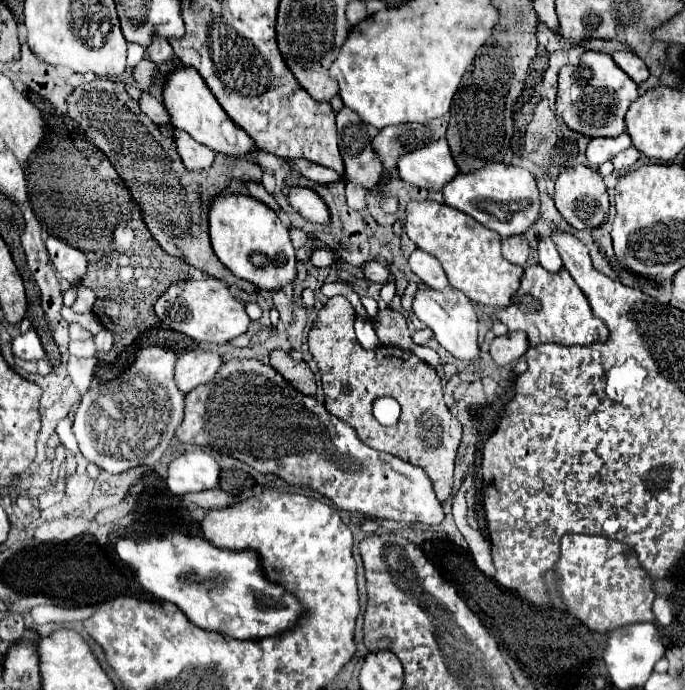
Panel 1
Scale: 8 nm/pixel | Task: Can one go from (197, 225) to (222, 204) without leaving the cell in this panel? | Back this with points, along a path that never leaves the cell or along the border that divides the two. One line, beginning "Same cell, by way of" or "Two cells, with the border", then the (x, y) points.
Two cells, with the border (226, 190), (222, 194), (213, 195), (209, 203), (208, 230), (211, 245), (219, 261), (233, 275), (253, 283)

